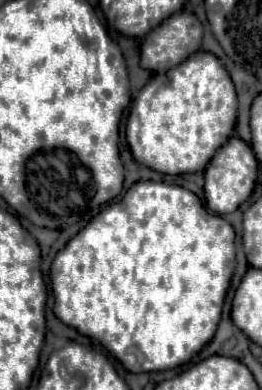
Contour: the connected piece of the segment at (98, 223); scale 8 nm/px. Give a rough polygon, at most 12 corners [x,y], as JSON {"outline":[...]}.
{"outline":[[135,182],[51,264],[55,316],[129,372],[215,334],[235,232]]}

